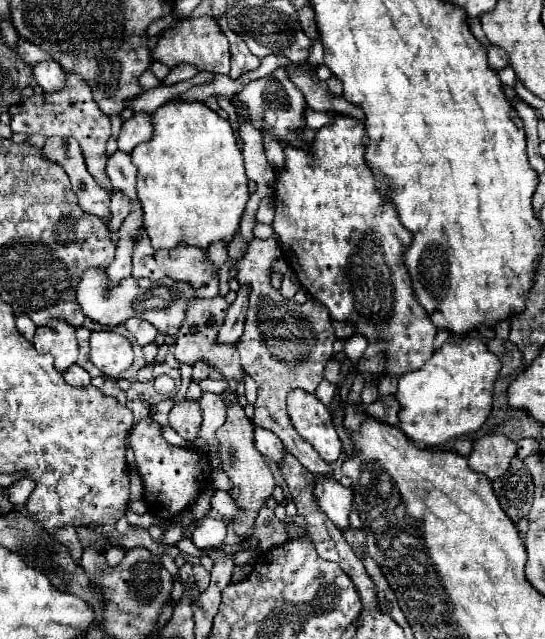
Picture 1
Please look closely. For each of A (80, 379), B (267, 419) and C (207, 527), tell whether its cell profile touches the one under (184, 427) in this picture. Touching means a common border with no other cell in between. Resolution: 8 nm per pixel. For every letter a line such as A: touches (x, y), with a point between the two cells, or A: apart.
A: apart
B: apart
C: apart

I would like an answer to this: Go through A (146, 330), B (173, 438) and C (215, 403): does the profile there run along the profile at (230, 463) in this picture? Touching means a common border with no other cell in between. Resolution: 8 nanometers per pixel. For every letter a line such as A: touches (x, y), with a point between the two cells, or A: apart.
A: apart
B: apart
C: touches (225, 417)

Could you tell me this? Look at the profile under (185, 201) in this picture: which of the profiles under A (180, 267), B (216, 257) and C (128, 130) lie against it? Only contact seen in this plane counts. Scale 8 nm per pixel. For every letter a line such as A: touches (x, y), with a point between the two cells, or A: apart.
A: touches (168, 248)
B: touches (217, 241)
C: touches (150, 136)

